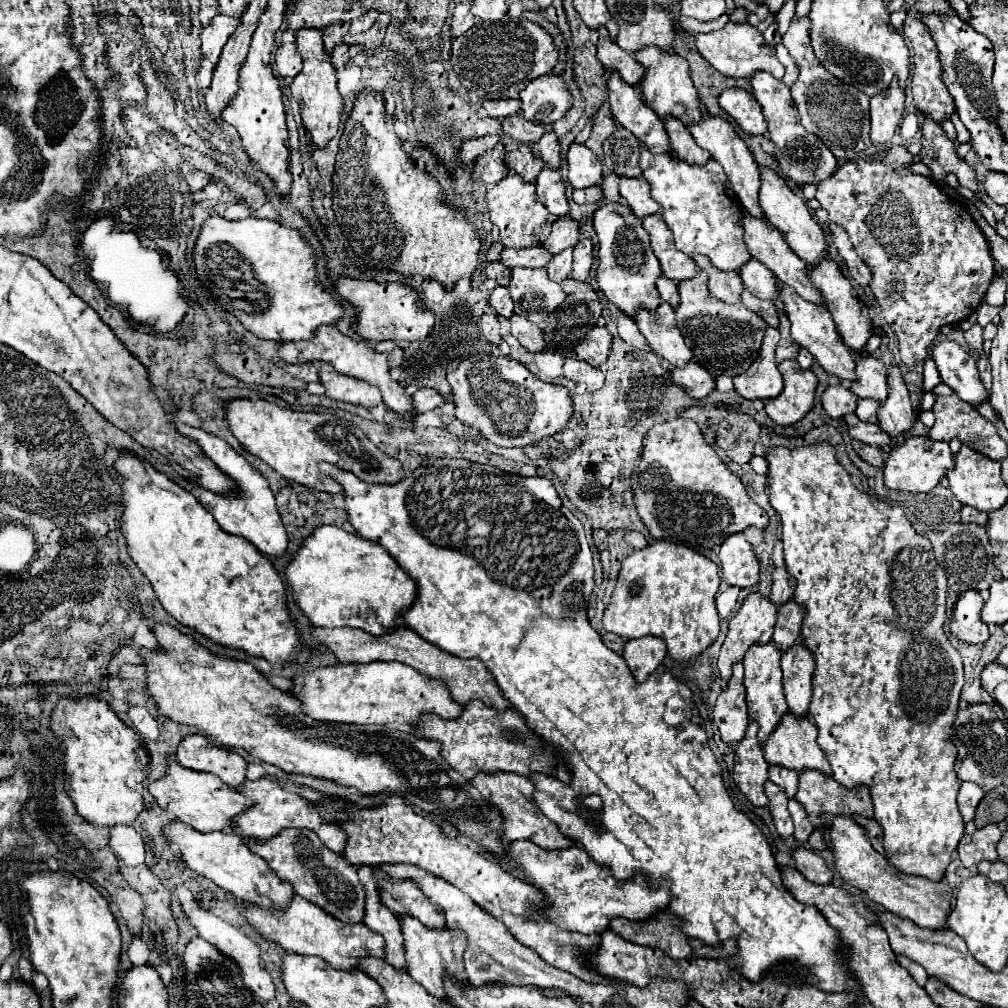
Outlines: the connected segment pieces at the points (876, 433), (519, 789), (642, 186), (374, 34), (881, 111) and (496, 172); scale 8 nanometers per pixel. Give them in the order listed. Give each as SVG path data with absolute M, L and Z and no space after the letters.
M855 413L847 415L845 421L847 421L851 437L855 437L859 441L865 441L869 445L875 445L875 447L887 447L887 445L891 445L889 435L881 429L879 423L863 423L863 421L857 419Z
M479 771L473 779L471 785L483 795L483 799L499 809L501 817L503 817L503 827L505 827L505 839L515 841L515 839L529 839L533 843L537 843L543 849L563 849L571 845L571 839L567 839L553 821L549 821L533 803L533 785L527 777L521 777L517 773L505 773L505 771L497 771L497 773L483 773Z
M621 177L619 181L619 193L621 197L627 201L627 205L633 209L633 213L643 219L651 213L659 213L659 205L651 199L649 195L649 183L643 177L637 179L629 179L629 177Z
M379 15L377 17L377 21L375 21L375 25L369 29L369 31L365 31L365 33L359 33L359 35L345 35L345 43L349 45L349 47L353 47L353 45L361 45L365 51L367 49L377 49L377 47L381 47L381 43L383 43L383 35L385 35L385 29L387 29L387 25L389 25L389 15Z
M897 79L885 93L871 99L871 141L875 145L885 145L897 133L903 119L905 93L899 89Z
M497 143L493 149L485 151L473 165L473 181L481 181L485 185L499 183L509 171L505 169L505 147Z

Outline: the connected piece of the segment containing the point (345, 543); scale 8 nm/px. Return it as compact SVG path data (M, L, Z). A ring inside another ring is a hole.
M321 525L303 541L285 567L285 579L293 591L293 601L311 625L357 627L373 635L383 635L397 625L417 589L387 549L335 525Z

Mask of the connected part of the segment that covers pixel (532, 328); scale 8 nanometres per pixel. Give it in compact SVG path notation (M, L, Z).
M521 315L511 317L511 335L527 349L527 351L543 351L545 341L541 337L541 329Z

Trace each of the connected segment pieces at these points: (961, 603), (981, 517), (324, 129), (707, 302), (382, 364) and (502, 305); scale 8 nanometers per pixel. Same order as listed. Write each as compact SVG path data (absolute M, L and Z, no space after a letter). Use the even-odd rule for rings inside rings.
M973 589L961 593L961 597L957 599L949 627L959 641L985 643L989 639L987 625L981 621L981 615L979 615L981 607L983 607L983 599Z
M965 505L965 507L961 509L961 521L963 521L963 523L979 523L979 525L985 525L987 513L981 513L981 511Z
M303 29L295 33L297 37L297 49L303 57L303 69L291 83L291 95L301 107L301 119L305 129L311 133L311 139L317 147L325 147L339 131L341 125L341 113L343 113L343 99L337 91L337 77L335 69L331 65L329 53L323 49L321 31L317 29Z
M701 269L693 279L685 279L679 285L681 303L675 311L677 327L685 339L685 345L693 351L695 361L709 371L711 377L729 375L737 377L749 369L749 365L757 359L761 349L763 333L767 323L753 311L749 311L743 303L725 303L715 299L707 291L707 273Z
M321 325L315 335L307 341L285 341L285 343L279 343L279 357L281 361L285 361L287 365L303 365L303 363L329 363L333 365L339 373L343 375L349 375L349 377L355 377L355 379L361 379L361 381L367 381L369 385L375 385L381 389L381 395L383 395L383 403L407 417L407 419L413 419L411 417L411 397L405 393L405 389L393 381L389 377L389 365L387 365L387 353L377 353L373 347L369 347L365 341L355 341L347 335L343 335L335 325Z
M495 287L491 297L489 297L489 305L501 317L511 317L513 315L513 301L509 297L507 287Z

